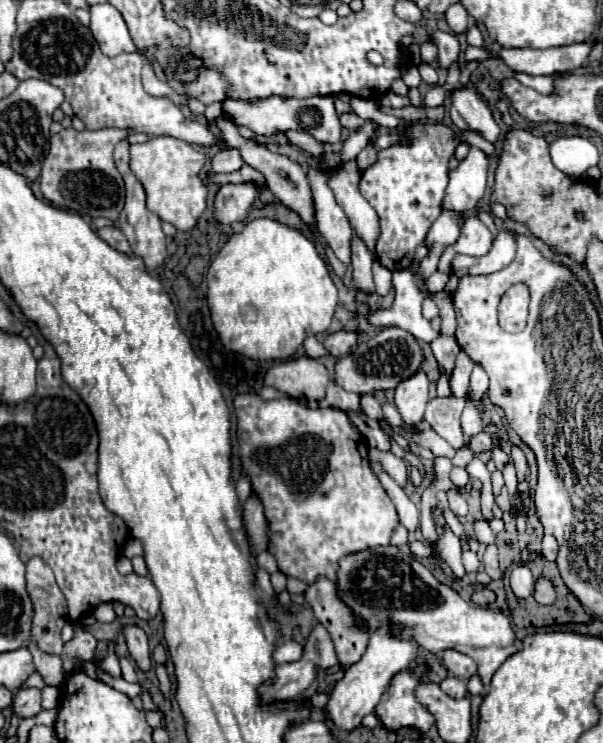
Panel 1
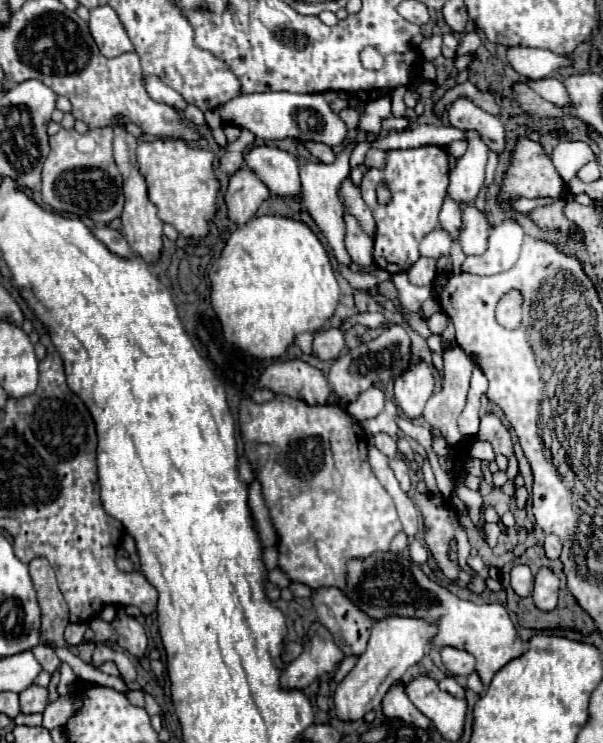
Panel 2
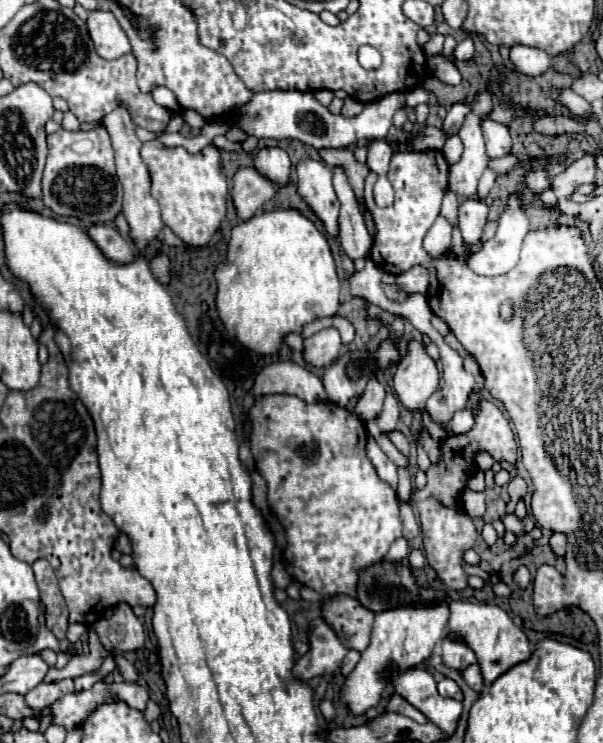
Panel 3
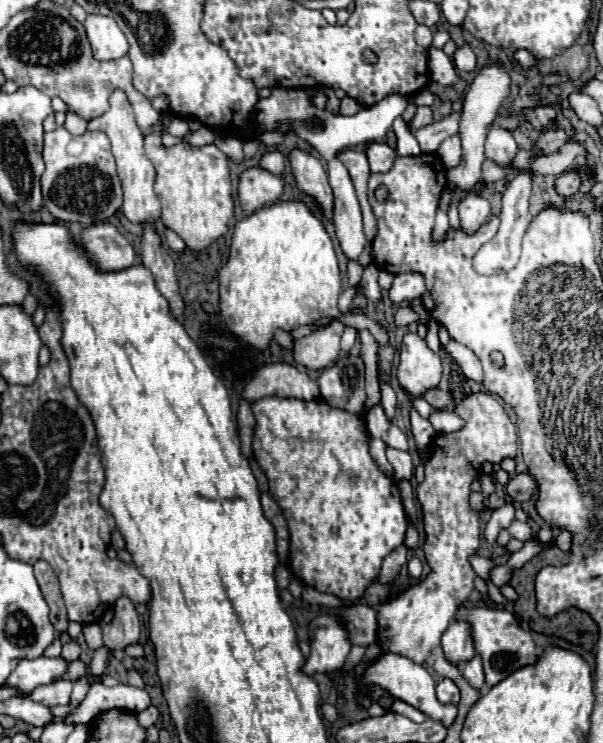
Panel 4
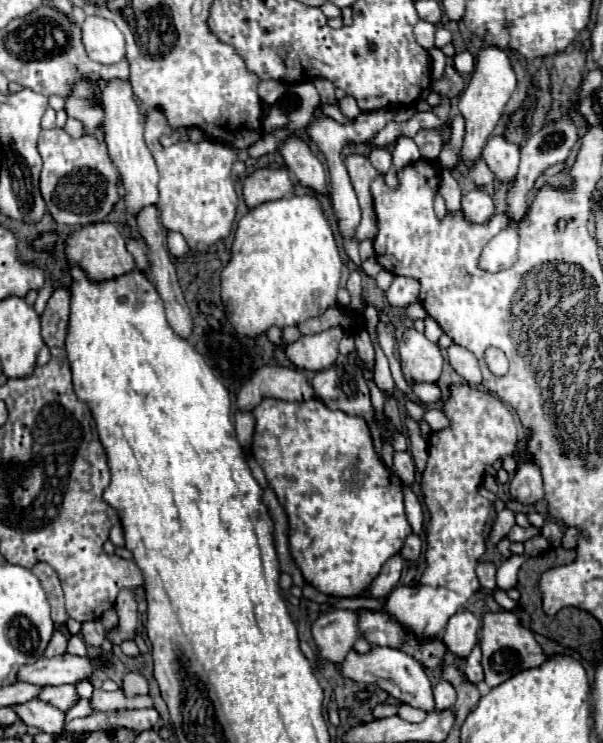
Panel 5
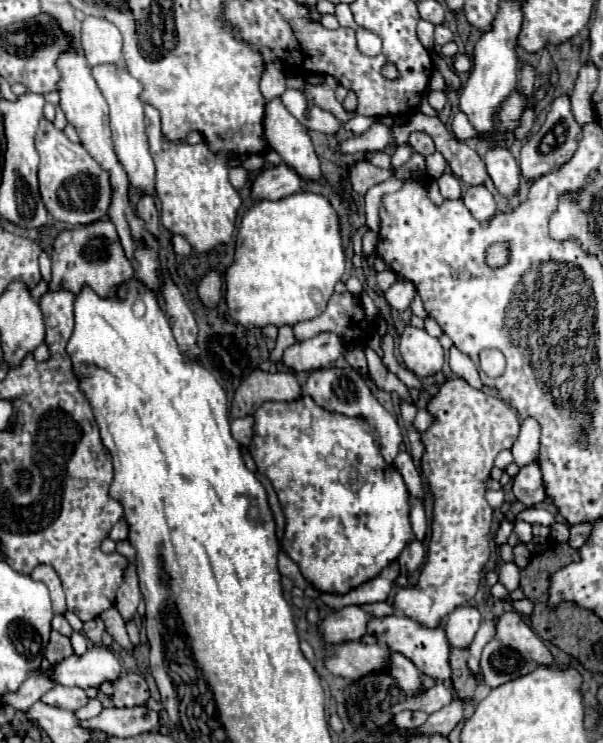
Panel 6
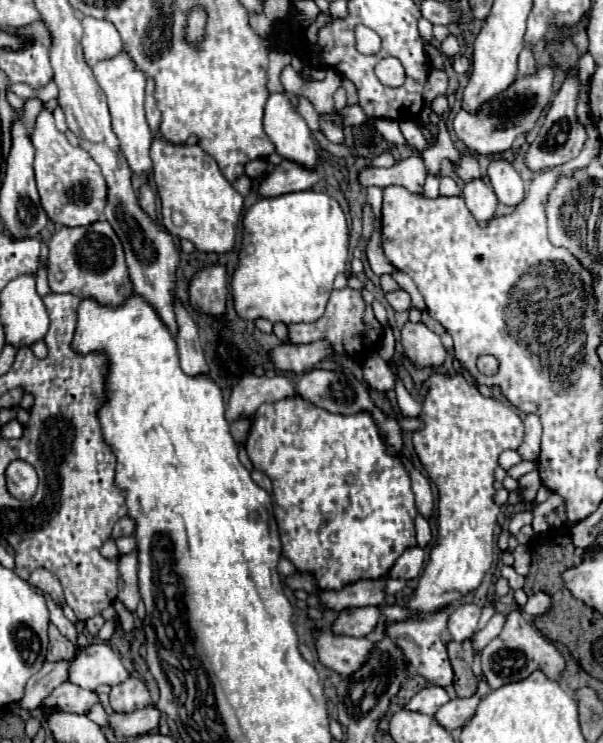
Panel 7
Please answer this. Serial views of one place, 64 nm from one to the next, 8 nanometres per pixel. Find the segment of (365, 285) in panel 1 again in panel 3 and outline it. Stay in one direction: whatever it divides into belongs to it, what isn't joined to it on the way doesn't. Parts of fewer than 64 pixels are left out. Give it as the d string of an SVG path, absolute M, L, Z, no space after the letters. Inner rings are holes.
M334 168L334 190L342 204L340 208L340 246L352 258L368 258L372 248L372 236L366 230L364 218L358 210L356 196L340 168Z

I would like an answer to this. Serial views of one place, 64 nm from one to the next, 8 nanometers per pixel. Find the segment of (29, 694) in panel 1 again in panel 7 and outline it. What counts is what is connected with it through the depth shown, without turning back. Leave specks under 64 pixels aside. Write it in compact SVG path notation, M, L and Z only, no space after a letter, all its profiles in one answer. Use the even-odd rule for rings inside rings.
M70 682L60 684L42 700L42 704L48 708L62 708L62 710L72 712L72 714L86 714L88 708L96 702L98 702L96 692L84 690L84 688L70 684Z

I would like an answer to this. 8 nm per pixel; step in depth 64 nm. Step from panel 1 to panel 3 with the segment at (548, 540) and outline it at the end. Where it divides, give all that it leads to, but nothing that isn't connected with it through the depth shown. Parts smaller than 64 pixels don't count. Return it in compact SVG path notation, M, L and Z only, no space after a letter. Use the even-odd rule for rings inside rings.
M552 534L548 544L556 556L564 556L564 550L566 550L566 536L564 534Z

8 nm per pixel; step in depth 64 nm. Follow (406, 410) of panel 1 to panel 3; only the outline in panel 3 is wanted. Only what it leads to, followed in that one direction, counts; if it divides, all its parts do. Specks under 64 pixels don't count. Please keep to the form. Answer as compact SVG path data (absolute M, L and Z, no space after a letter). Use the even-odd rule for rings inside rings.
M410 342L408 354L394 374L392 388L406 410L420 412L432 392L436 392L438 378L436 362L426 354L424 346L420 342Z

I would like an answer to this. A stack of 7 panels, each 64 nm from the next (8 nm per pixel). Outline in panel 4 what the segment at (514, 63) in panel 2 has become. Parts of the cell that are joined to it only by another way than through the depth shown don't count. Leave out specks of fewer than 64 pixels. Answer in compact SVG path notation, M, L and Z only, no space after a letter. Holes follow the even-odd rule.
M516 50L516 52L514 52L514 60L516 60L522 68L526 68L526 70L540 64L540 58L532 56L532 52L528 52L528 50Z

